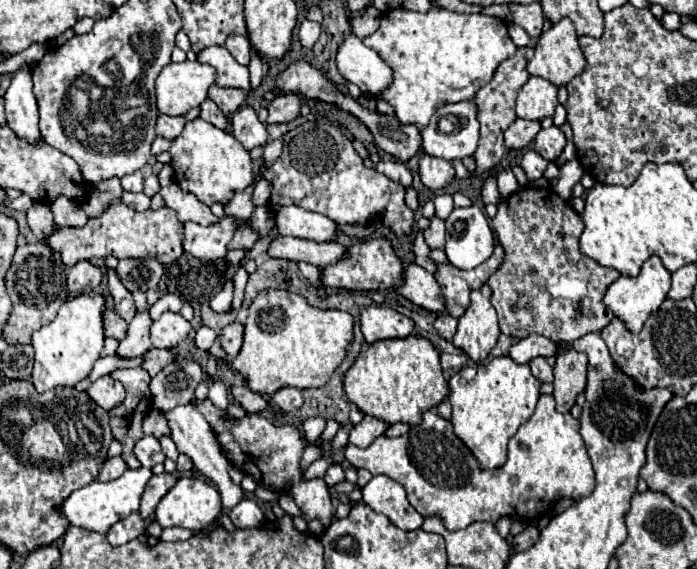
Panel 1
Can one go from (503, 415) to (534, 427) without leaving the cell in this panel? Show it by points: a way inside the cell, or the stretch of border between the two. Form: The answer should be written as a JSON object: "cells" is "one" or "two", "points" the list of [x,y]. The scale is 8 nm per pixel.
{"cells":"two","points":[[492,470],[498,470],[508,460],[509,440],[535,413],[540,395]]}

